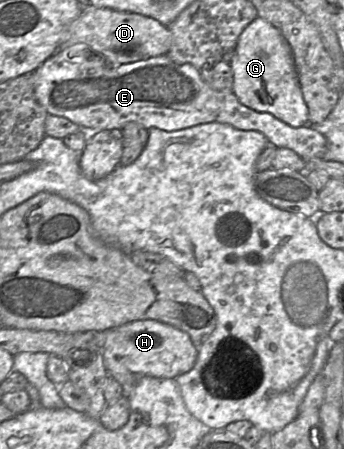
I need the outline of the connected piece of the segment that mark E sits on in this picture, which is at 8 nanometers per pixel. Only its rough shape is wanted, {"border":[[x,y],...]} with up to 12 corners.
{"border":[[86,44],[32,72],[48,114],[81,130],[264,134],[306,163],[327,139],[211,88],[167,54],[109,64]]}

